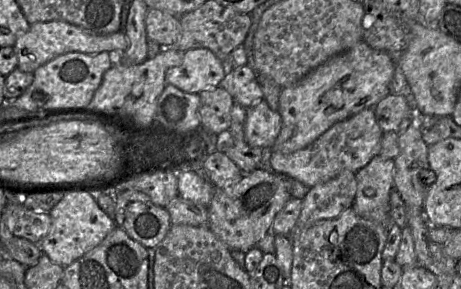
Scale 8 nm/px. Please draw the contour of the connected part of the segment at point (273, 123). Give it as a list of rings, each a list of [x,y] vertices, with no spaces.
[[[264,99],[247,108],[244,136],[249,146],[271,150],[281,127],[281,115],[273,111]]]

